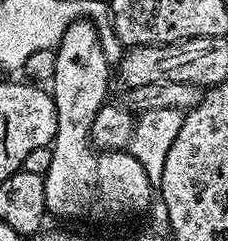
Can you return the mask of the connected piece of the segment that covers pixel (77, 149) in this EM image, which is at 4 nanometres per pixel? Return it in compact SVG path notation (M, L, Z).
M85 19L74 20L69 28L69 48L60 49L59 71L51 84L59 107L57 133L51 145L51 164L44 174L47 194L45 207L50 217L58 216L61 220L121 220L124 216L148 210L149 203L155 200L155 184L149 179L147 170L143 170L141 163L133 157L132 151L106 152L91 146L89 135L95 114L107 103L108 96L105 95L109 92L109 60L105 57L105 48L101 45L101 36L96 26Z

